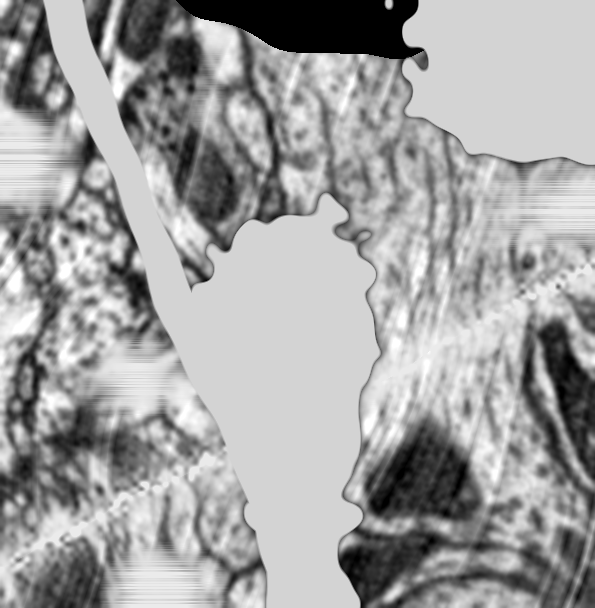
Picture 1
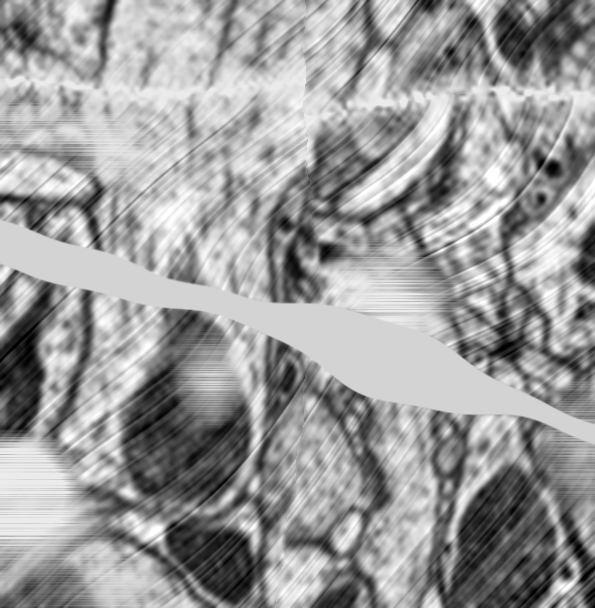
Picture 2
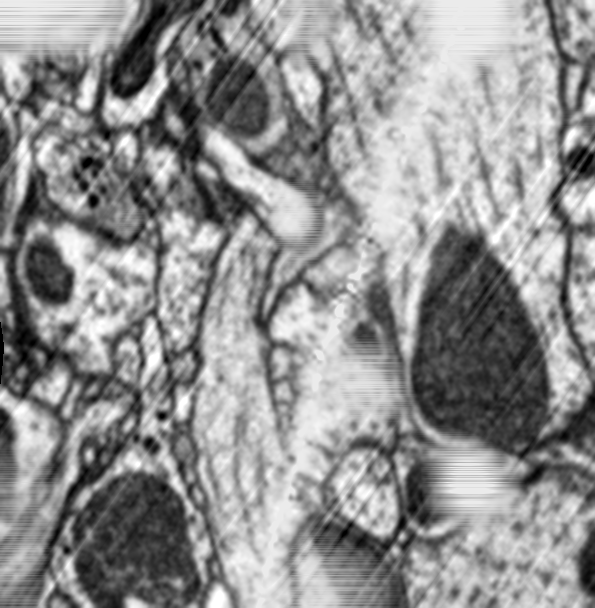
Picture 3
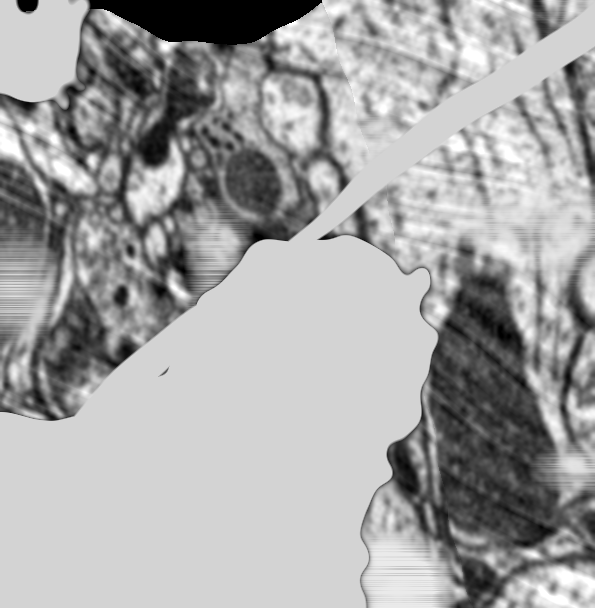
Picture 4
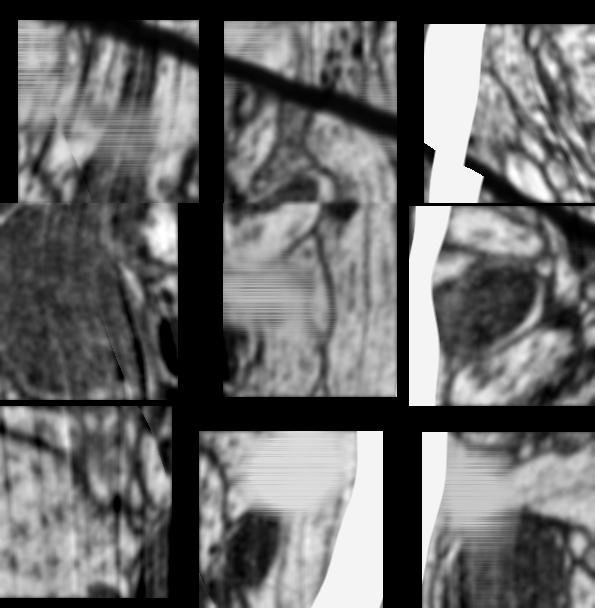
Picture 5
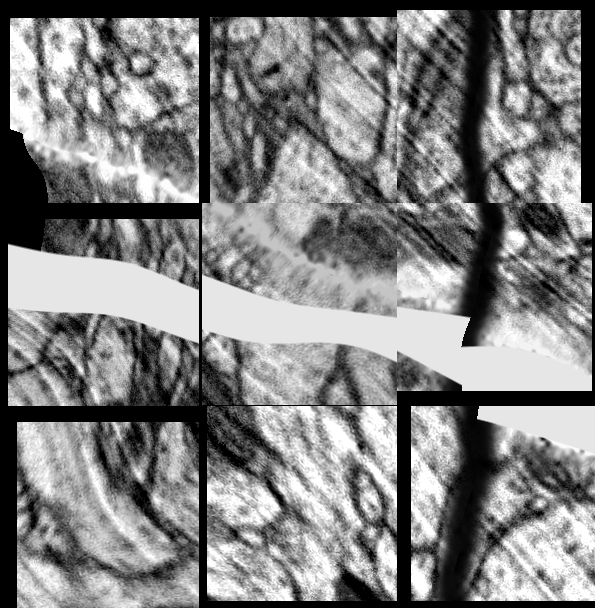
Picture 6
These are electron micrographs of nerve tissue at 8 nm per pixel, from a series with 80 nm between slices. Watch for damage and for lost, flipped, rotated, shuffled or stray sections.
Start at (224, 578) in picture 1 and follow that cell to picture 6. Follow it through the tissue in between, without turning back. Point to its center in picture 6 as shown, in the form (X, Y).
(419, 574)

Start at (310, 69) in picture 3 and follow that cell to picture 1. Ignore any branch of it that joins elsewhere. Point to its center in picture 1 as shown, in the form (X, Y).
(246, 118)

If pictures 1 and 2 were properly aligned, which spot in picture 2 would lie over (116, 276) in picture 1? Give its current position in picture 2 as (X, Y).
(455, 192)

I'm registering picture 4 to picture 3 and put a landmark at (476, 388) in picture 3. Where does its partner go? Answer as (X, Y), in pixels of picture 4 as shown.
(487, 487)

